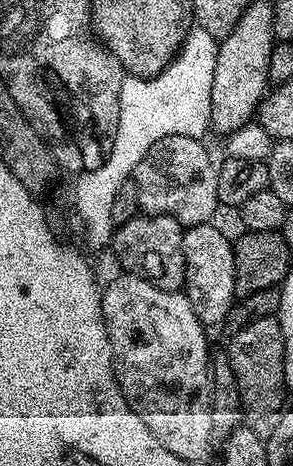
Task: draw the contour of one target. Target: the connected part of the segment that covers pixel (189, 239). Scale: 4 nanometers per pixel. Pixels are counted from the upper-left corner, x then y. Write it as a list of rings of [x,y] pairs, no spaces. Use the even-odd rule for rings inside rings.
[[[214,222],[191,224],[182,233],[182,249],[186,267],[184,295],[188,298],[196,318],[203,326],[221,325],[236,299],[234,295],[236,286],[234,245],[231,237],[226,237],[216,225],[217,223]]]

